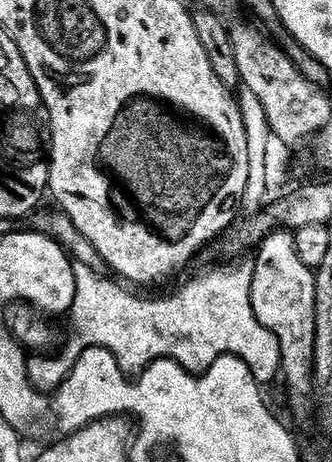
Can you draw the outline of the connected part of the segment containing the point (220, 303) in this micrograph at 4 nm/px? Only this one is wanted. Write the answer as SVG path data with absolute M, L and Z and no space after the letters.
M251 257L208 270L165 298L139 298L115 277L106 278L105 273L81 262L73 261L72 271L73 351L79 352L86 346L106 348L118 368L129 376L139 374L159 358L172 358L190 372L203 372L223 354L237 354L250 368L254 380L261 384L267 384L275 374L277 377L281 373L278 340L270 328L258 324L250 304Z

